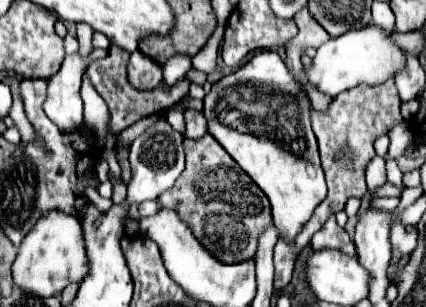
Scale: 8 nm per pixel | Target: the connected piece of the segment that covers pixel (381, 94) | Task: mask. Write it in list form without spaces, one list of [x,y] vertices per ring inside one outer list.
[[[387,79],[383,85],[369,87],[369,85],[357,85],[353,89],[347,89],[331,99],[327,111],[311,109],[311,123],[315,137],[319,141],[321,151],[321,165],[327,179],[327,197],[319,203],[311,219],[303,225],[299,235],[295,239],[279,239],[275,245],[275,291],[281,291],[291,281],[291,273],[295,267],[295,261],[303,247],[309,245],[313,233],[323,227],[329,213],[337,213],[345,207],[349,197],[363,197],[367,193],[365,185],[365,167],[369,159],[375,157],[373,143],[377,137],[387,135],[389,127],[393,123],[399,123],[403,117],[399,113],[399,95],[395,89],[395,81]]]

